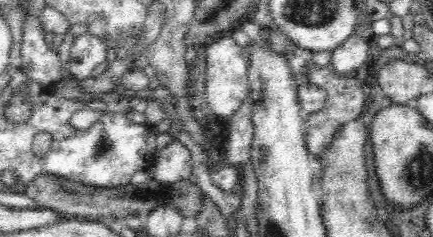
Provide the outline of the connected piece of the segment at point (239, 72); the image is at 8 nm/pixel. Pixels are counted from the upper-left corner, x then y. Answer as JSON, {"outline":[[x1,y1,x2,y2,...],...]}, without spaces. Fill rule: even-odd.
{"outline":[[226,34,206,48,206,72,204,99,213,114,221,118,231,118,243,104,248,94,248,58,244,48]]}

